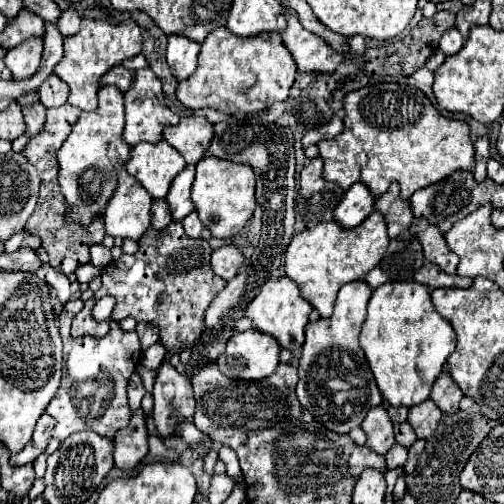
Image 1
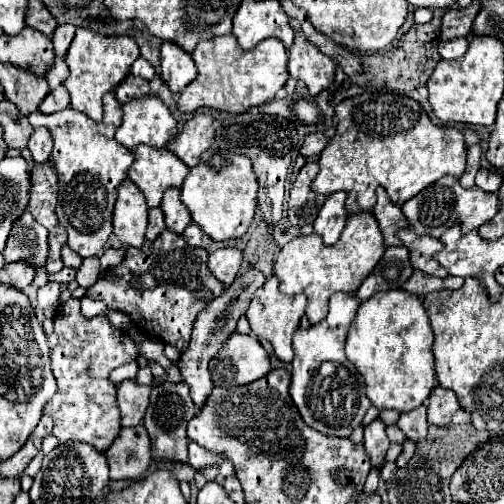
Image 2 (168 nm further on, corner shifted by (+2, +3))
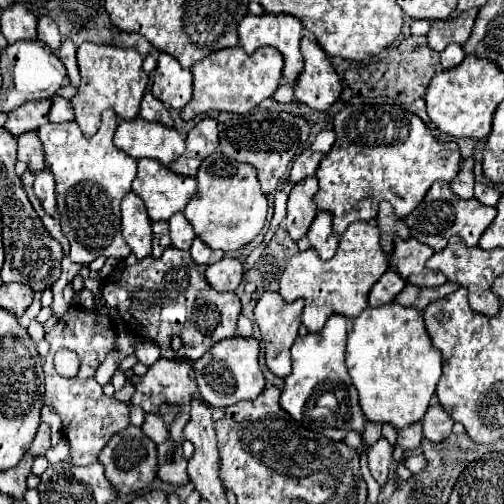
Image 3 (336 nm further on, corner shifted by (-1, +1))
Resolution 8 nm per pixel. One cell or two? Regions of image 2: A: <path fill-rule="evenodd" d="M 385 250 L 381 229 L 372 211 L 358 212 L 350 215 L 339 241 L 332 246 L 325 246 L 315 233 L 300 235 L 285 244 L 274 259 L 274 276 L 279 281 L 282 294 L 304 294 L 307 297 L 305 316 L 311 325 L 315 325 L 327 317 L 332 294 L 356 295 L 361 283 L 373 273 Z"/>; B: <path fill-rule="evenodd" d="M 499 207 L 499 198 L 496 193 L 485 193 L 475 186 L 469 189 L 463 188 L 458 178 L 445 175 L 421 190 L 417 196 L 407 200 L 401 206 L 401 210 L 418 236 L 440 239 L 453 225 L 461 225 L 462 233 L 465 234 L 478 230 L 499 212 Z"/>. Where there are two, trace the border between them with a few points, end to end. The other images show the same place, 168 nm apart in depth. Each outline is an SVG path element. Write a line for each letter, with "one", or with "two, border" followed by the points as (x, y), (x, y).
A: one
B: one

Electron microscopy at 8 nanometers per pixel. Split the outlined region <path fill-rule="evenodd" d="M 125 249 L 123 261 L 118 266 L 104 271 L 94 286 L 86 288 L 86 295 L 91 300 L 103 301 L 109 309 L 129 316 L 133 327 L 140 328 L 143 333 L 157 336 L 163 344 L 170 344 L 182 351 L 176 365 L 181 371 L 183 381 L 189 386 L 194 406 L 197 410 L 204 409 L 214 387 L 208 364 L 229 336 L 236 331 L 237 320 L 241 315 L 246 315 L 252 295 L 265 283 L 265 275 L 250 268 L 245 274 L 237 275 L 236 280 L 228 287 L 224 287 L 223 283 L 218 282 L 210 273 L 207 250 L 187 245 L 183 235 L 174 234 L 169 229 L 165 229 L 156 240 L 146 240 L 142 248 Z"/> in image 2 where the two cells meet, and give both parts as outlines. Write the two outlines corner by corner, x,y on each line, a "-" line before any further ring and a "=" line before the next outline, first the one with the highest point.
169,229
156,240
146,240
142,248
125,249
123,261
104,271
94,286
86,288
86,295
129,316
133,327
143,333
157,336
163,344
184,351
191,341
197,315
226,289
210,273
207,250
187,245
183,235
=
250,268
245,274
237,275
236,280
226,287
221,297
214,298
205,307
205,310
197,315
189,346
182,351
180,360
176,363
181,371
183,381
189,386
190,396
197,410
204,409
214,387
208,370
211,358
222,348
229,336
236,331
237,320
241,315
246,315
252,295
265,283
265,279
265,275
260,271

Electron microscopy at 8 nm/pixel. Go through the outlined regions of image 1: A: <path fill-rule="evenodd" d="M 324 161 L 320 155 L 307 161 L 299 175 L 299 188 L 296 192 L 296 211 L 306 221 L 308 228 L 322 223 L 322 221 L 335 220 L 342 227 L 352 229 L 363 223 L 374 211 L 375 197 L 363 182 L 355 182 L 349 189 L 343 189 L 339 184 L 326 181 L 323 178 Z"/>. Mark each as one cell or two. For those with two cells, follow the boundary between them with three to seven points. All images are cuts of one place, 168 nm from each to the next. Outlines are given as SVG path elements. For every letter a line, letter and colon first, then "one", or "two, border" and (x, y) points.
A: two, border (346, 190), (334, 209), (333, 219)

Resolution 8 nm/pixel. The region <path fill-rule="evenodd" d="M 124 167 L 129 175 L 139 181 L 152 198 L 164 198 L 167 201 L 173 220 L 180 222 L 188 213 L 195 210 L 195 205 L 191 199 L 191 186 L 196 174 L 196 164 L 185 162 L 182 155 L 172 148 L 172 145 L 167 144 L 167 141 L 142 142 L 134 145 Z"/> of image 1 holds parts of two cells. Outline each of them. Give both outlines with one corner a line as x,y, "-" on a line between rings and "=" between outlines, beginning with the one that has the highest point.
162,140
134,145
124,167
152,198
163,199
173,179
187,164
172,145
=
187,164
173,179
169,192
164,197
175,221
182,221
188,213
195,210
195,205
191,199
191,186
195,174
196,164

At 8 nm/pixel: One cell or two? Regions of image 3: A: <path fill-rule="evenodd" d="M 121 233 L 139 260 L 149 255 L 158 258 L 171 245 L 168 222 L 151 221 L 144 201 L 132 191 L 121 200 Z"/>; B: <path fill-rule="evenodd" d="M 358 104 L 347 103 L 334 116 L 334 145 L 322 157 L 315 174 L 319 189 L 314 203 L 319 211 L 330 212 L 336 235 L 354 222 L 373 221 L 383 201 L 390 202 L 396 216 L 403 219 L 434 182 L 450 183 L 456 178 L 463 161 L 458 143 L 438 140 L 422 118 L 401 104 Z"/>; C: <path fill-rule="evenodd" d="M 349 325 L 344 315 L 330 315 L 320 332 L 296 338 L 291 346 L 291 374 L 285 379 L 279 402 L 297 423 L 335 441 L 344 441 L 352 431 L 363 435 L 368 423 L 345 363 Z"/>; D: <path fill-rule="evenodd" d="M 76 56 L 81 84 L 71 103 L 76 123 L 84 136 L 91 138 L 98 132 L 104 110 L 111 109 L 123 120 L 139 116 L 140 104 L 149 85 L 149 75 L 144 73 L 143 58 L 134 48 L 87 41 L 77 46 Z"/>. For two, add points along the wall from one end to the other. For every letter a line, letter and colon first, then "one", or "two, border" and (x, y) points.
A: two, border (153, 222), (151, 224), (151, 254)
B: one
C: one
D: one

